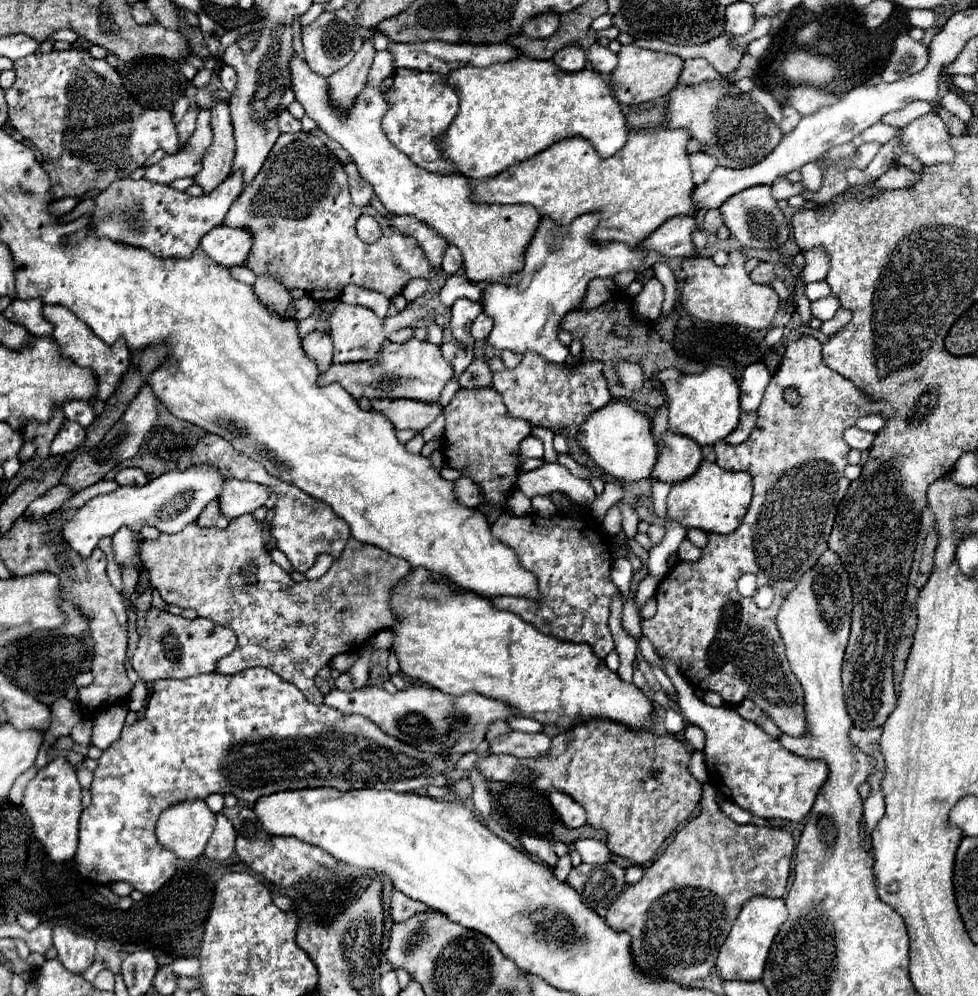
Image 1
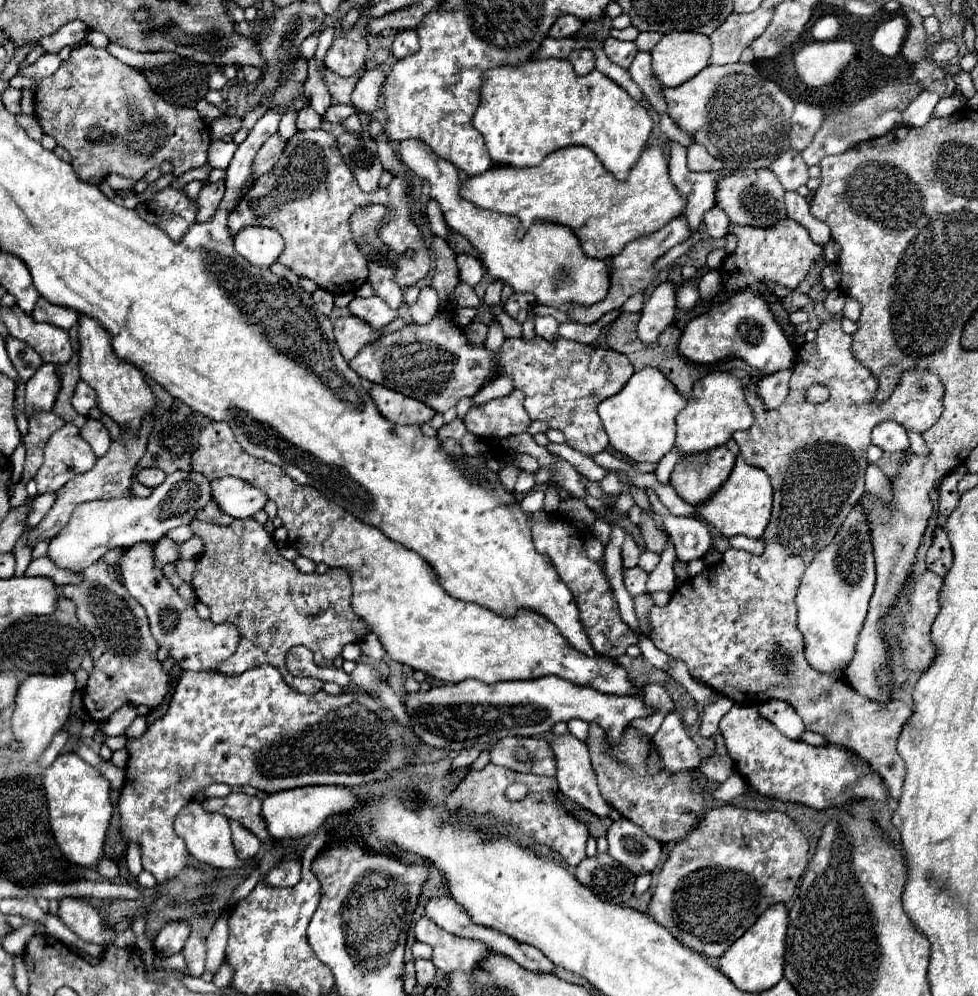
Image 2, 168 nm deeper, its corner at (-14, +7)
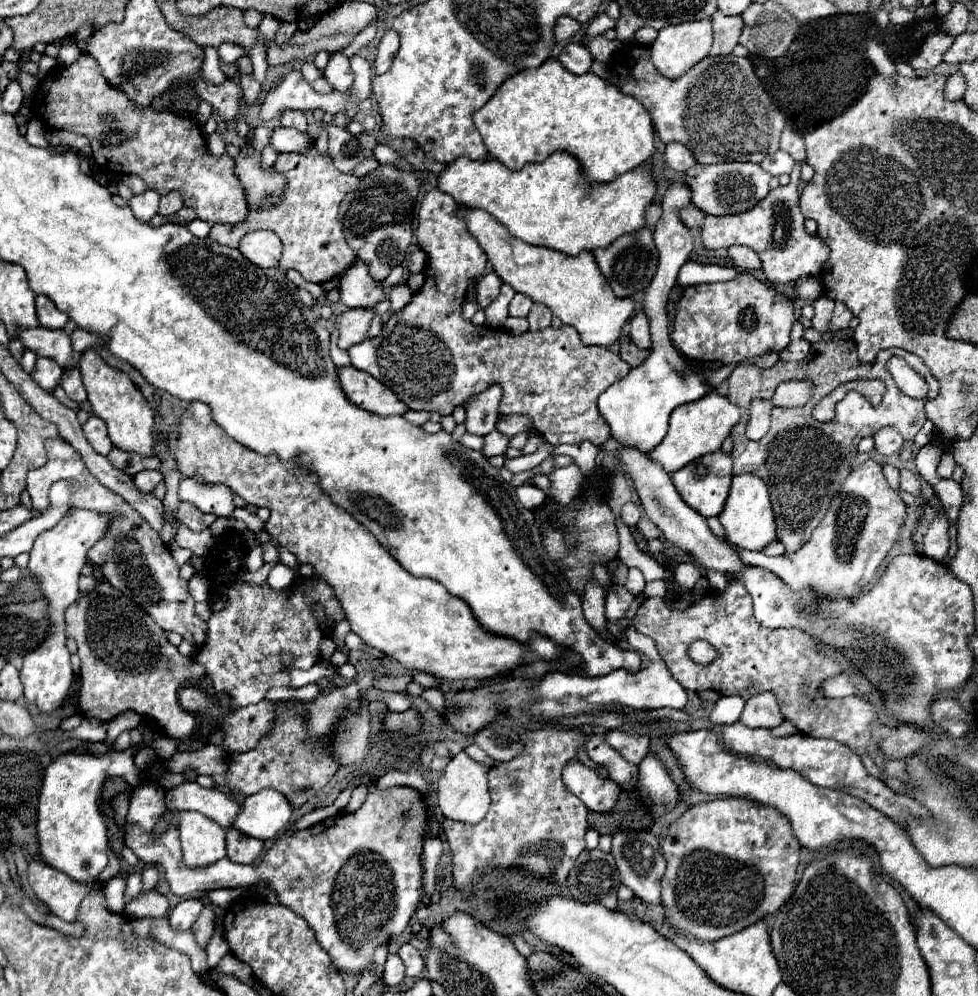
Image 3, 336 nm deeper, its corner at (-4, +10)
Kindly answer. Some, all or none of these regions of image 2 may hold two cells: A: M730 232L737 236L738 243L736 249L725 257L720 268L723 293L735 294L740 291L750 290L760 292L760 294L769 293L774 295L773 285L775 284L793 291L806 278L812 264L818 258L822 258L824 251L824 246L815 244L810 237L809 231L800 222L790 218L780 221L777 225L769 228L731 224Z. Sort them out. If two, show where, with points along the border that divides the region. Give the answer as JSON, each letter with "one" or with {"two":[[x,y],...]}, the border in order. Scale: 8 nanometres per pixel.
{"A":"one"}

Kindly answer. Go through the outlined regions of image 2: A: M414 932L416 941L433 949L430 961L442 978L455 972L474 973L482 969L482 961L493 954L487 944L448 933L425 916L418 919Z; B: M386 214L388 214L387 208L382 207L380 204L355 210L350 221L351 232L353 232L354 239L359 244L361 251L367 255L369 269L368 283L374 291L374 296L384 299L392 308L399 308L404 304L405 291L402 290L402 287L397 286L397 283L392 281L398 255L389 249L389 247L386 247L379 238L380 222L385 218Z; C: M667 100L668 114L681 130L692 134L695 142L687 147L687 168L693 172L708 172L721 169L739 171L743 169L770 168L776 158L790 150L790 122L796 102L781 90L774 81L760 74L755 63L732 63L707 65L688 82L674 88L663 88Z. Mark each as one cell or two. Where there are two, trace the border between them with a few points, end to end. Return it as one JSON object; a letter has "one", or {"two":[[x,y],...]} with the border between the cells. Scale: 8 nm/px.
{"A":"one","B":"one","C":{"two":[[695,142],[699,142],[708,152],[716,156],[724,167]]}}

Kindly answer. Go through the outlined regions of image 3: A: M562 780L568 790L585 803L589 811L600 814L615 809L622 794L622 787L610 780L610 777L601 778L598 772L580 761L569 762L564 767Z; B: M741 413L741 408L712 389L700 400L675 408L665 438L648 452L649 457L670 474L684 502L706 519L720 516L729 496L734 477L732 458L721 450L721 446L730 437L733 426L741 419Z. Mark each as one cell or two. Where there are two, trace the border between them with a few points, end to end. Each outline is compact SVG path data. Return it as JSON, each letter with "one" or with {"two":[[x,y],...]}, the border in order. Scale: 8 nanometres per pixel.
{"A":"one","B":{"two":[[720,450],[705,453],[670,474]]}}

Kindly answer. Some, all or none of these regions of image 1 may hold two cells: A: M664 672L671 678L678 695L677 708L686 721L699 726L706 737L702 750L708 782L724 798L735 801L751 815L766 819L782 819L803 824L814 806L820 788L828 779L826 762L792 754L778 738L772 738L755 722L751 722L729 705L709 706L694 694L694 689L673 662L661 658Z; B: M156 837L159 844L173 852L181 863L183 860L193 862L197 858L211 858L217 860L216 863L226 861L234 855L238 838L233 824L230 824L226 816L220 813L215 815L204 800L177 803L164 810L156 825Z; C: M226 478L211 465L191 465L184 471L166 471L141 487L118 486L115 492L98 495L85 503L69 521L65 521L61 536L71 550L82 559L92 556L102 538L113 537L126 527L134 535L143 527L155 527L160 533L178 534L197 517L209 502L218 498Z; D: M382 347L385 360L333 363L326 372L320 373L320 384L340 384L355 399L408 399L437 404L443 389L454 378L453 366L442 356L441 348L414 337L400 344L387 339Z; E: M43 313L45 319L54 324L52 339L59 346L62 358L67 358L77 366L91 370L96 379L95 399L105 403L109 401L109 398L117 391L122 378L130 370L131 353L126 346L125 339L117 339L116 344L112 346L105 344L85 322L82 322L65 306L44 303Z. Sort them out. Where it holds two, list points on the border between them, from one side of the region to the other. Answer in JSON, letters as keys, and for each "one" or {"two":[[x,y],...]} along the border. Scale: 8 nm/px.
{"A":"one","B":{"two":[[216,815],[212,833],[208,837],[204,848],[204,857]]},"C":"one","D":"one","E":"one"}

